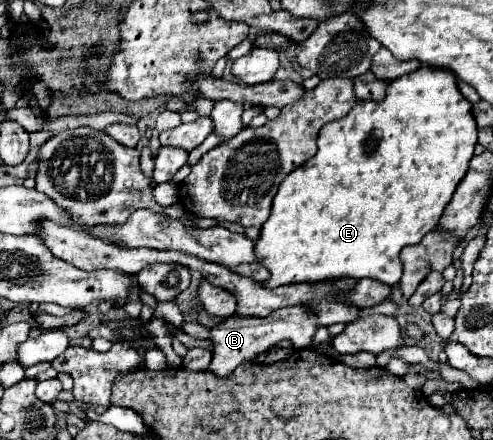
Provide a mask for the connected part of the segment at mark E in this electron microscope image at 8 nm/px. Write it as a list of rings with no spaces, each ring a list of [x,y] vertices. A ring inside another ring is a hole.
[[[421,66],[419,70],[393,80],[387,88],[383,102],[357,102],[345,118],[329,122],[329,124],[325,124],[325,128],[321,128],[319,138],[317,138],[317,146],[319,146],[317,154],[313,158],[309,158],[301,168],[293,170],[281,182],[281,188],[273,198],[271,216],[261,226],[261,234],[255,240],[255,256],[269,270],[269,278],[265,282],[261,282],[261,286],[275,288],[275,286],[293,284],[293,282],[321,282],[321,280],[331,280],[331,278],[335,278],[335,280],[337,278],[373,278],[383,284],[389,284],[389,286],[397,284],[401,280],[401,272],[403,272],[403,266],[399,262],[401,248],[407,244],[419,244],[427,232],[437,228],[447,202],[451,200],[461,178],[467,174],[467,168],[469,168],[467,164],[473,156],[475,144],[477,144],[477,124],[471,114],[471,102],[467,102],[461,96],[461,92],[455,84],[455,78],[451,76],[451,72],[447,72],[443,68]]]

